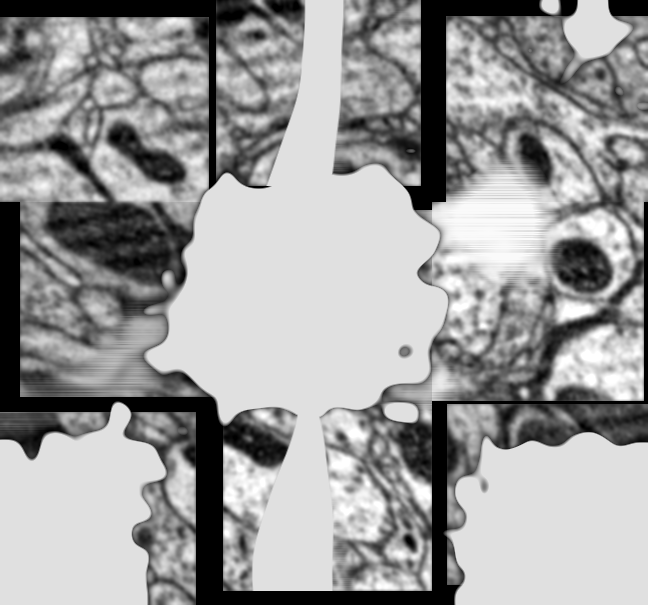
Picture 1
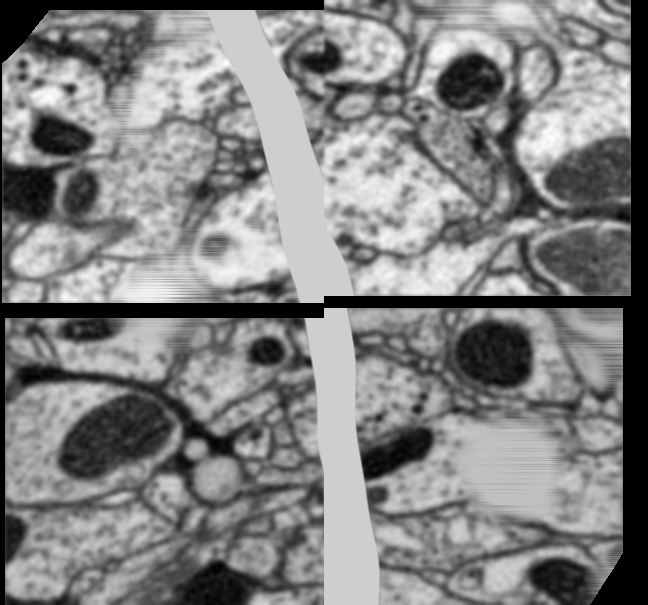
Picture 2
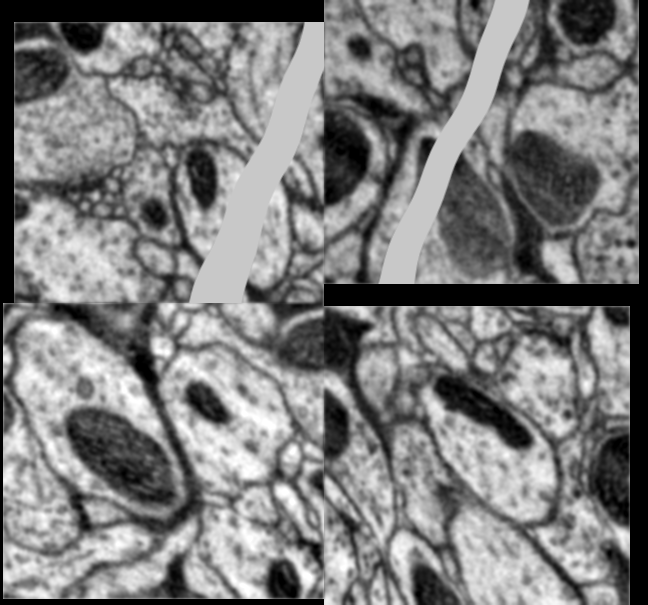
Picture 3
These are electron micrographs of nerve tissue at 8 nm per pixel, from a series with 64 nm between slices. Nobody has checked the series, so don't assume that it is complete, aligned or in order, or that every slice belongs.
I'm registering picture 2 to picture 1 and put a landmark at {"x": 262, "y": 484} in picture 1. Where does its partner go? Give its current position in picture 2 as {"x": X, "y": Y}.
{"x": 443, "y": 466}

